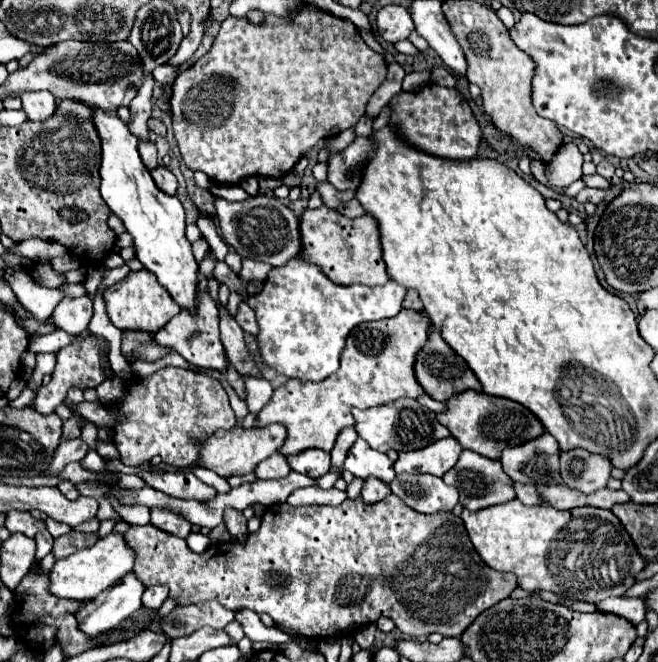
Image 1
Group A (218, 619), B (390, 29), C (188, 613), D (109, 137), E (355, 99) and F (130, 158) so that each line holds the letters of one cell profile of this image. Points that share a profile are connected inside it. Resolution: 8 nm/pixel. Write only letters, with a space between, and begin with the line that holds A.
A C
B
D F
E

